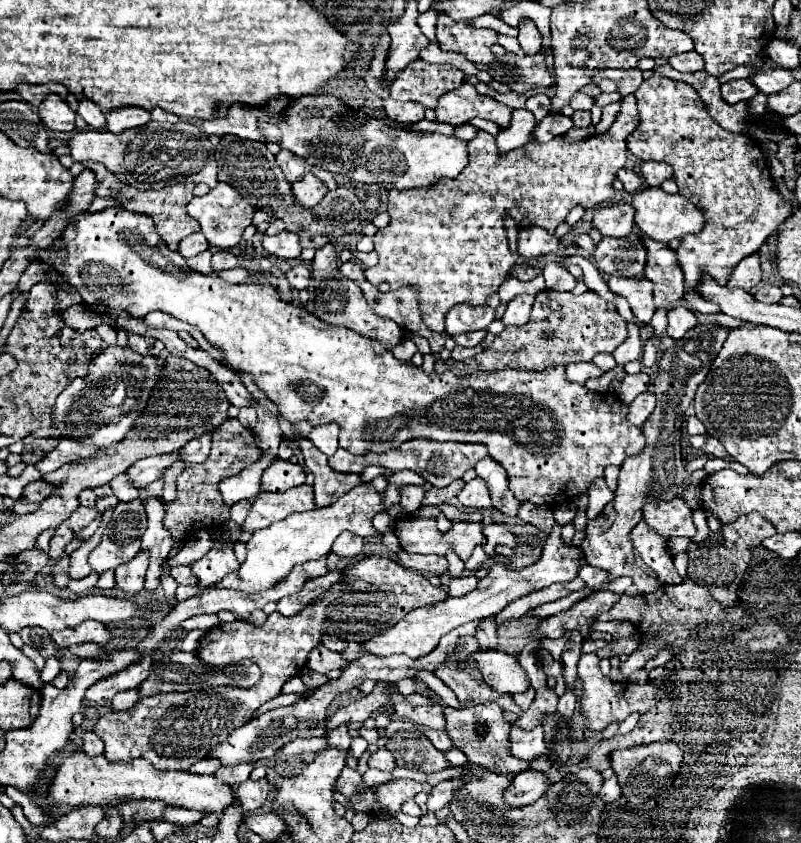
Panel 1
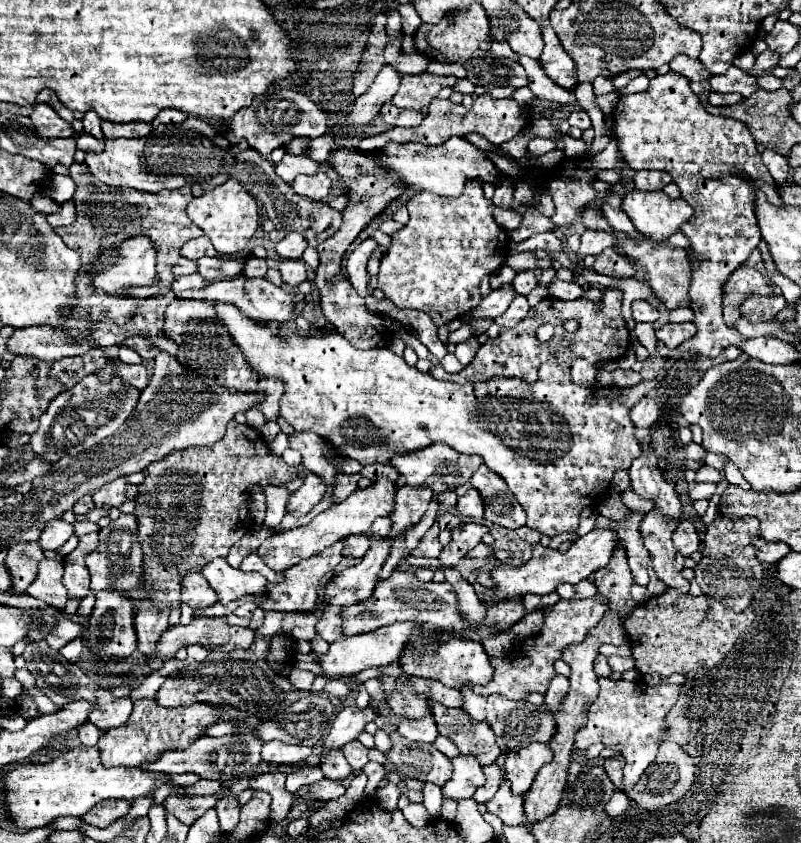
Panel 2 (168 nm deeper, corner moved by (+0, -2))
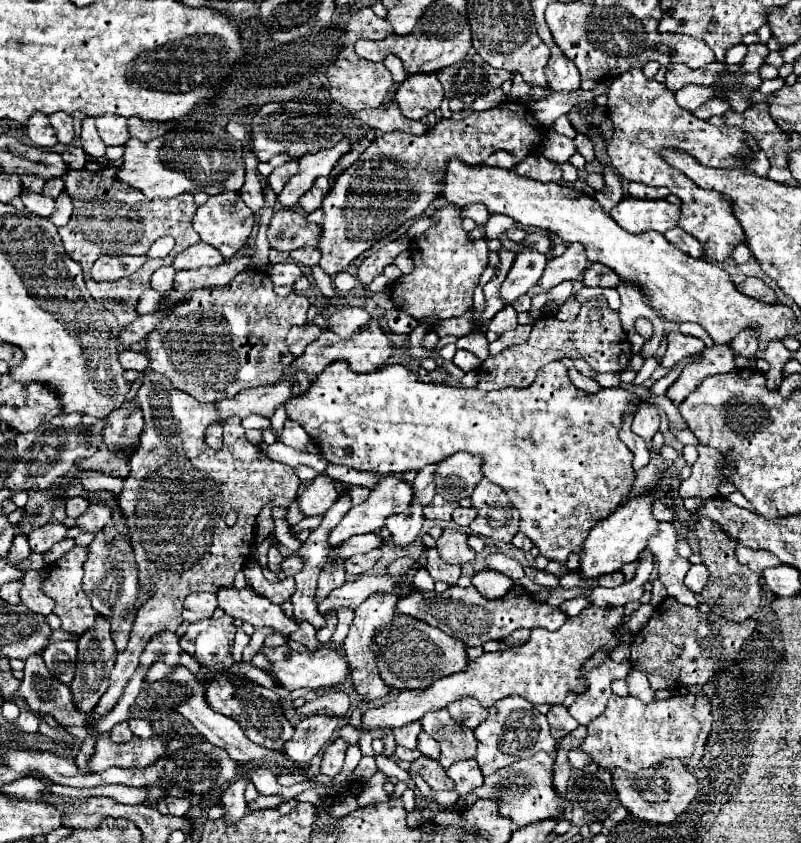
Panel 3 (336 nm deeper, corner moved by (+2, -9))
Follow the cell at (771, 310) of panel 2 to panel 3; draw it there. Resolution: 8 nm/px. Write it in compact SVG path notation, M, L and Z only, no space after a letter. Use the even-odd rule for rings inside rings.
M741 330L741 334L733 338L731 348L735 350L735 354L753 356L757 352L757 334L753 334L753 330Z

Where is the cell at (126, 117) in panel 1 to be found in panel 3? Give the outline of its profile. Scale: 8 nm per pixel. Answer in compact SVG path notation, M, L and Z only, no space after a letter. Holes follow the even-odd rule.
M105 114L105 116L99 116L95 120L95 124L97 124L99 136L105 142L105 146L121 146L129 138L129 126L127 126L125 118Z

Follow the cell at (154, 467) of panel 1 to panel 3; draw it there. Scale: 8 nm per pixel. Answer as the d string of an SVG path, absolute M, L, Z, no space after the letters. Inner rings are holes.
M93 502L87 512L83 516L77 518L79 528L83 528L85 532L99 532L103 530L105 522L109 522L111 514L109 514L109 506L101 506L101 502Z

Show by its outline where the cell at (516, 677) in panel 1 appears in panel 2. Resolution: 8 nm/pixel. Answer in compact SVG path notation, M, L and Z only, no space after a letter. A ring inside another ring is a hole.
M417 625L425 637L417 637L411 639L401 657L399 657L399 665L403 669L403 673L407 673L409 677L423 677L423 679L435 679L447 687L455 687L455 689L463 689L463 685L473 683L473 685L483 685L487 683L487 679L491 679L491 663L487 653L483 651L481 643L471 641L471 639L463 639L463 637L451 637L445 643L439 641L439 629L433 627L425 627L425 625Z

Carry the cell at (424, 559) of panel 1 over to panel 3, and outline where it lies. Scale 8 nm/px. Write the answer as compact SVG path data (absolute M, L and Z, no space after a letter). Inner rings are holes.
M447 528L443 530L441 538L437 540L437 550L439 556L447 562L447 564L467 564L475 558L475 550L467 544L469 534L455 530L455 528Z

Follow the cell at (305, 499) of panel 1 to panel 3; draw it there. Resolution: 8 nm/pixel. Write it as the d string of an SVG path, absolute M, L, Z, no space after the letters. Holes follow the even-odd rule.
M319 474L299 494L297 504L305 516L315 516L315 514L325 514L325 510L329 510L329 506L333 506L335 500L337 500L337 490L335 490L331 478Z

